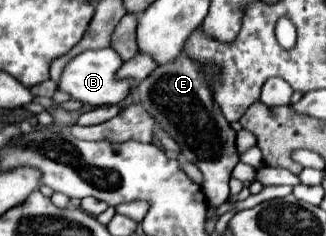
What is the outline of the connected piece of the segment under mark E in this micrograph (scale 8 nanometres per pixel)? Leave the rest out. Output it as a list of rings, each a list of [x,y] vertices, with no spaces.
[[[181,52],[175,60],[157,66],[143,82],[137,84],[139,104],[179,144],[181,156],[201,170],[201,188],[209,206],[221,206],[227,202],[231,170],[239,162],[235,144],[237,132],[229,126],[213,96],[213,84],[217,84],[219,78],[221,72],[215,64],[195,62]]]

